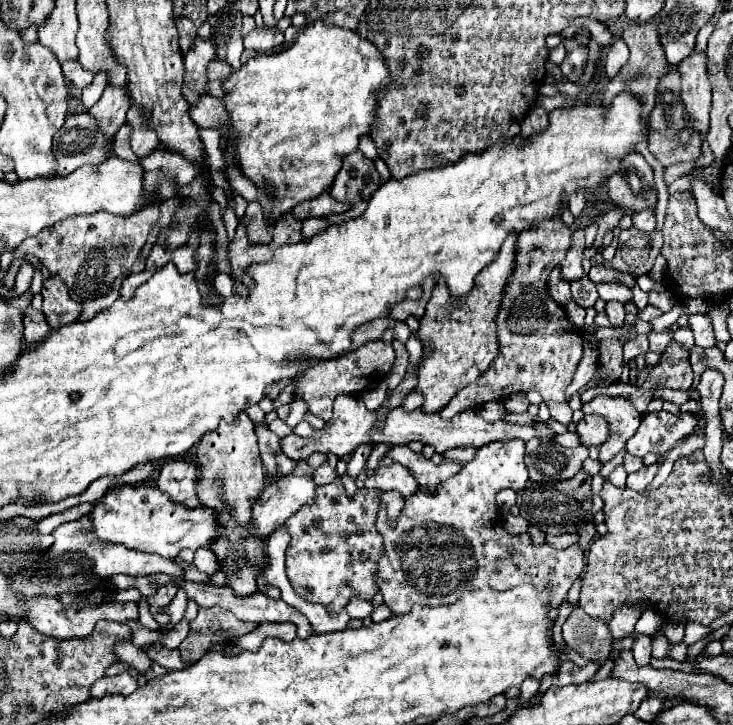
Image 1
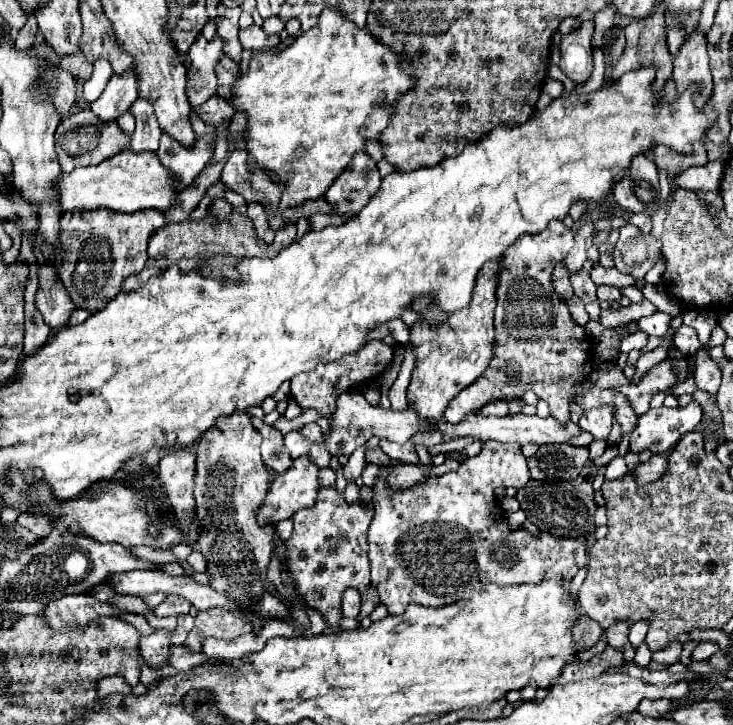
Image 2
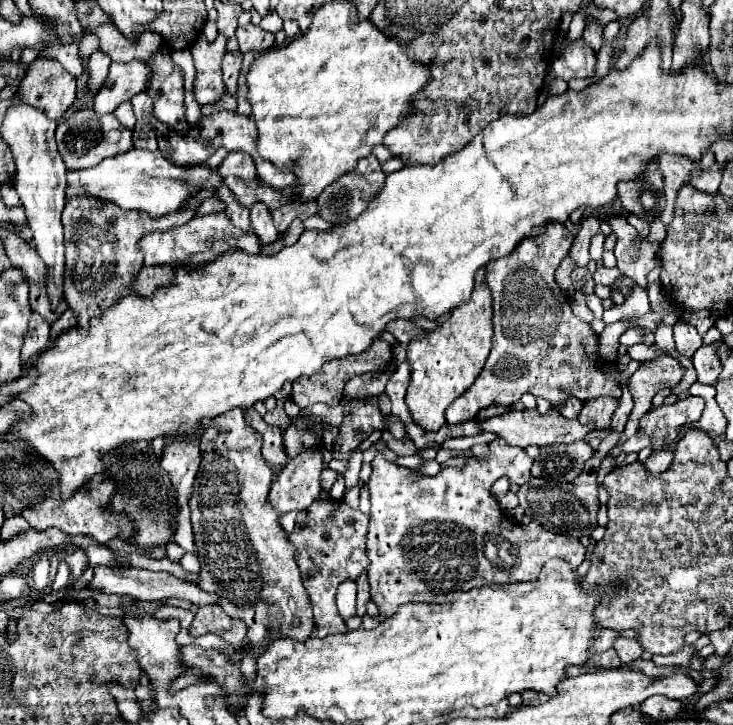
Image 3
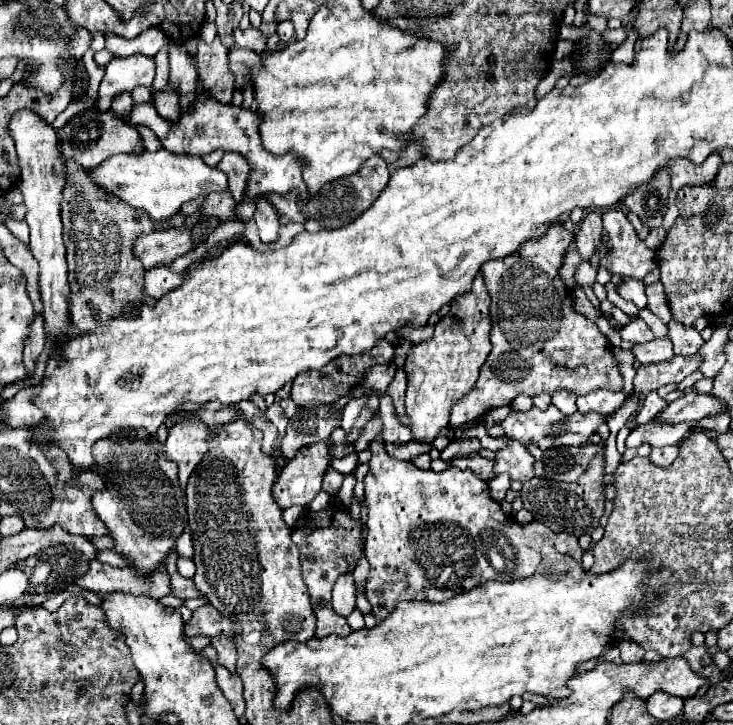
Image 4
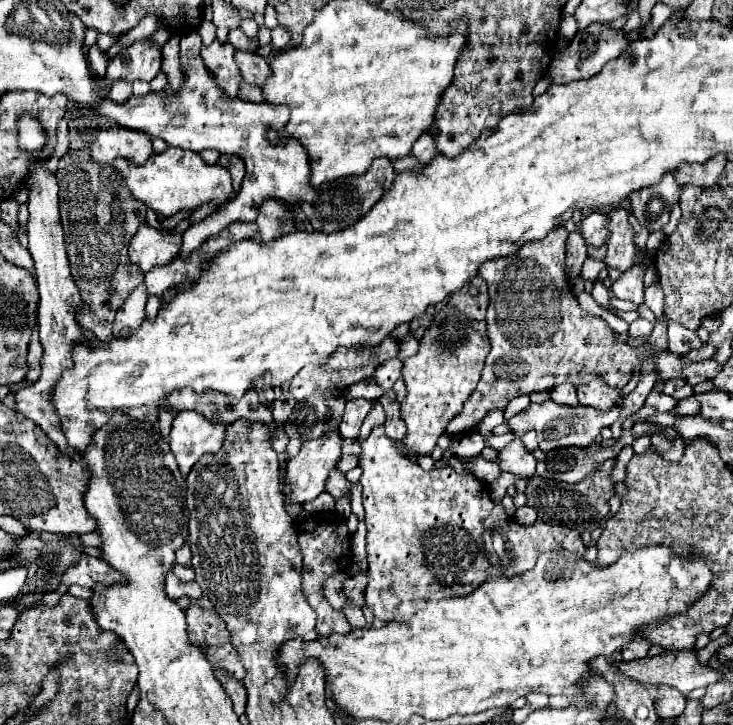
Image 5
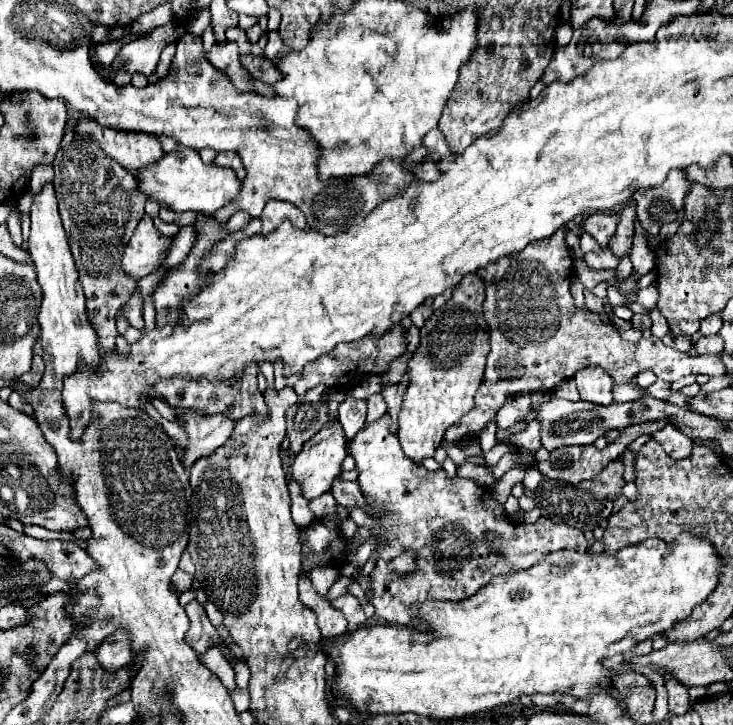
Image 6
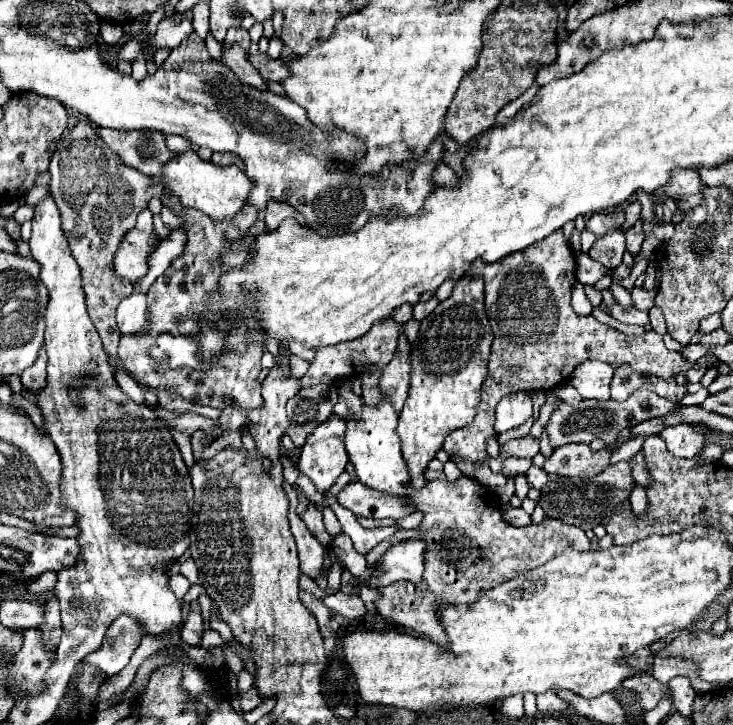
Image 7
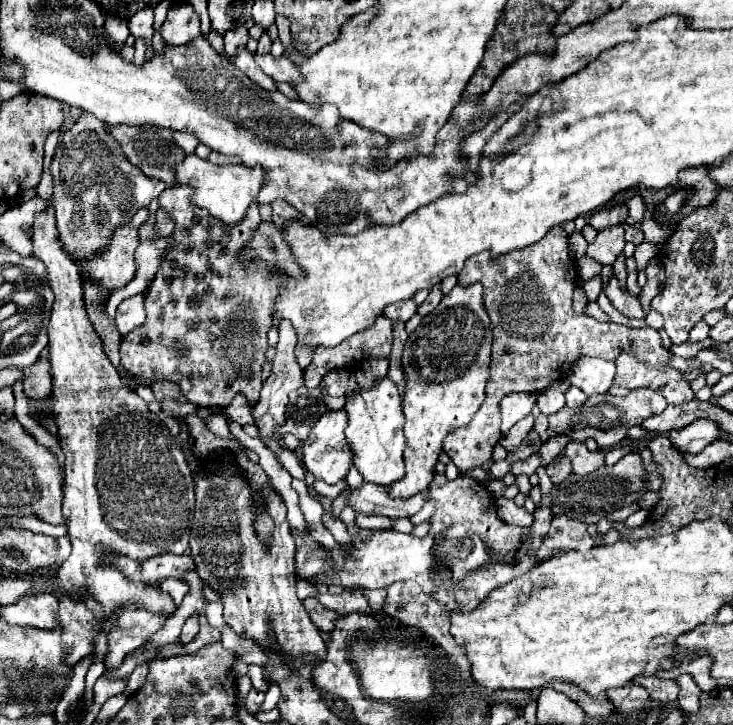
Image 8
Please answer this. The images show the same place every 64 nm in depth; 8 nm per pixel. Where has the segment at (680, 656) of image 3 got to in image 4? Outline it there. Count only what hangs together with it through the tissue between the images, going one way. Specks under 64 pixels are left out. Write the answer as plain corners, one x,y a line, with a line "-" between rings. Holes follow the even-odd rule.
705,645
699,647
693,646
683,655
692,671
699,672
703,669
701,661
702,658
707,654
707,651
708,647

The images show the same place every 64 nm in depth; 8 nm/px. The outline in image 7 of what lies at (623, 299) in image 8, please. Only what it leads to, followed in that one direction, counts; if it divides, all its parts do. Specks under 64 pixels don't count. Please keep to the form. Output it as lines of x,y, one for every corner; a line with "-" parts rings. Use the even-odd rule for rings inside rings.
604,290
602,296
604,296
604,304
606,304
606,308
608,308
608,314
610,314
612,318
616,318
616,320
620,320
620,322
624,322
624,324
638,324
638,326
642,326
642,328
648,328
648,326
650,326
648,312
642,312
642,310
638,310
638,308
634,308
634,306
632,306
632,308
624,308
624,306
616,304
616,300
614,300
612,294
610,294
610,290

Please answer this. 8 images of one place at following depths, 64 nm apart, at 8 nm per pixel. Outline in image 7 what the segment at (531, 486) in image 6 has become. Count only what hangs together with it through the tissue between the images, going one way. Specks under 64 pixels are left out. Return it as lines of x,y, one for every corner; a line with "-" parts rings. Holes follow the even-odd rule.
532,465
526,473
526,478
529,484
538,490
542,490
548,482
549,475
542,468

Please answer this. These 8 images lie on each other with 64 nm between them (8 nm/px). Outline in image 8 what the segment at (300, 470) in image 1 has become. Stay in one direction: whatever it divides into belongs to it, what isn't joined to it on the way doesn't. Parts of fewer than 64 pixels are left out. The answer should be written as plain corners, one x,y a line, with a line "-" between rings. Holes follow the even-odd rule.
328,410
312,428
310,436
306,438
302,446
302,464
308,472
312,472
316,478
324,480
326,484
336,484
342,480
352,466
352,452
348,448
348,442
344,440
344,428
348,424
348,416
344,412
332,412

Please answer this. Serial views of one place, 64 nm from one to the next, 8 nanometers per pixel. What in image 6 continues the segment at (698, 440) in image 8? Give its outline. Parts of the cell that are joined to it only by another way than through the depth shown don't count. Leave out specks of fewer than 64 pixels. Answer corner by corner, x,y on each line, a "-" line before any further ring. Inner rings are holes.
666,424
662,430
658,430
654,436
652,436
662,448
664,452
674,458
674,460
682,460
686,458
690,452
692,452
692,440
684,434
680,434
680,430
676,430
674,426

